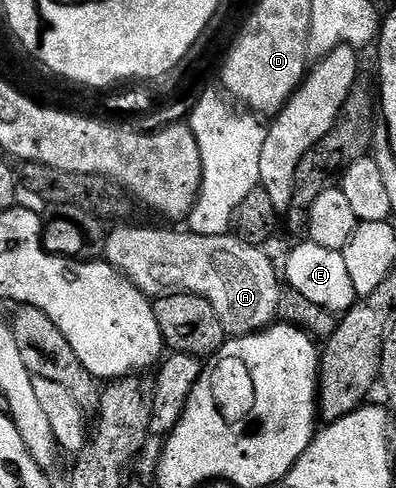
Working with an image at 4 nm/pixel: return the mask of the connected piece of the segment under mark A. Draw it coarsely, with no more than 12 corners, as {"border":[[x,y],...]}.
{"border":[[116,225],[102,257],[152,299],[228,336],[276,321],[281,274],[231,232]]}

